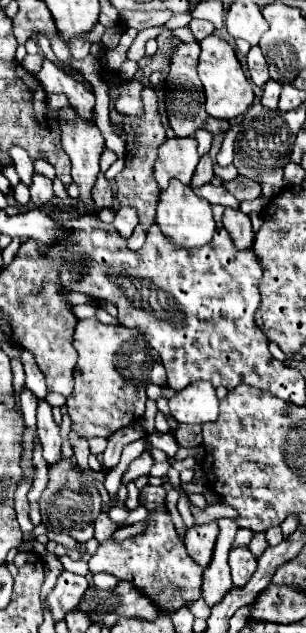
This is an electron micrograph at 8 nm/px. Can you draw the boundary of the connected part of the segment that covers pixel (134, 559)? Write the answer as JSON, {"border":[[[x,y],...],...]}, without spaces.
{"border":[[[146,485],[146,487],[142,489],[142,493],[140,493],[140,503],[144,503],[148,511],[156,511],[156,517],[148,523],[148,529],[146,529],[144,533],[136,535],[136,537],[130,537],[130,539],[122,541],[122,543],[114,543],[112,539],[100,543],[98,551],[92,555],[92,559],[90,559],[88,565],[90,565],[90,571],[92,571],[92,573],[104,571],[104,573],[110,573],[110,575],[114,575],[114,577],[118,577],[118,579],[122,579],[122,581],[134,583],[140,591],[144,591],[146,595],[152,595],[154,603],[156,603],[158,607],[162,607],[162,613],[174,613],[178,607],[184,607],[184,605],[188,605],[188,603],[192,603],[192,601],[196,601],[196,599],[200,597],[200,593],[202,593],[202,573],[204,573],[204,569],[186,553],[184,543],[182,543],[182,541],[178,539],[178,535],[176,535],[174,523],[172,523],[170,513],[166,511],[166,505],[164,505],[164,503],[166,503],[166,491],[164,491],[164,487]]]}

